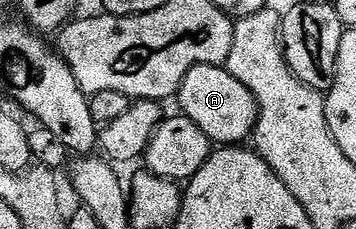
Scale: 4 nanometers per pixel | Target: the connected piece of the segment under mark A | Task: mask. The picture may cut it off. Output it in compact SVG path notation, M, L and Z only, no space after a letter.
M199 65L186 71L186 79L180 84L178 102L183 116L194 123L194 127L202 127L202 131L213 143L220 147L236 147L253 136L256 131L256 120L260 112L256 106L254 95L230 75L222 65Z

